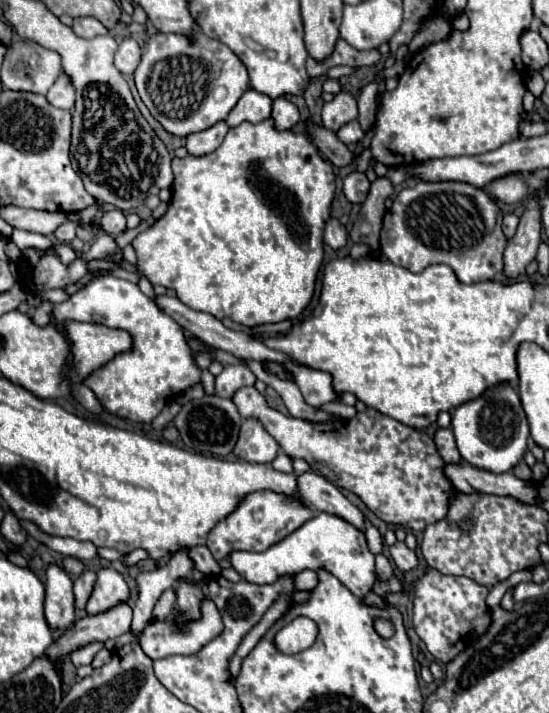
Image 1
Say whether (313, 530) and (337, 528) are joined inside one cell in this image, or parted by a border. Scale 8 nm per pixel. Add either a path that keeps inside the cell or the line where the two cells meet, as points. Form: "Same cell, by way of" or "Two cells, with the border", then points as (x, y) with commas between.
Same cell, by way of (325, 531)

